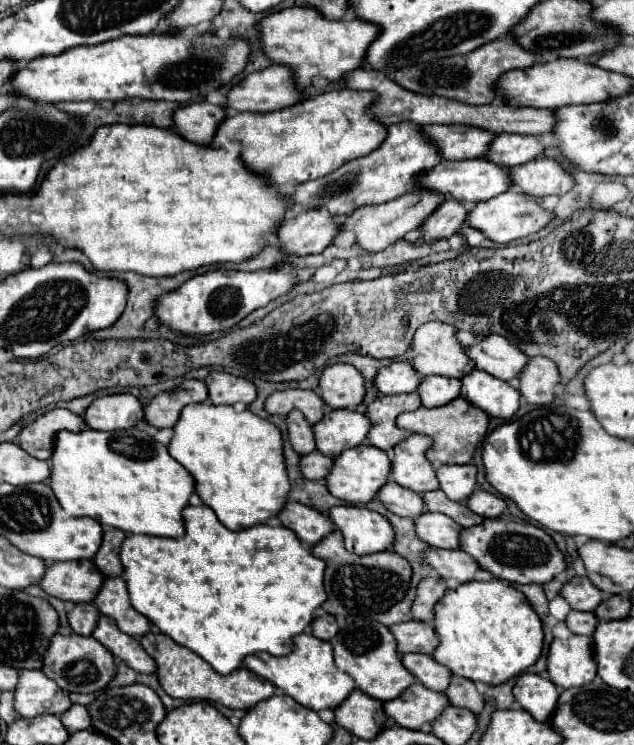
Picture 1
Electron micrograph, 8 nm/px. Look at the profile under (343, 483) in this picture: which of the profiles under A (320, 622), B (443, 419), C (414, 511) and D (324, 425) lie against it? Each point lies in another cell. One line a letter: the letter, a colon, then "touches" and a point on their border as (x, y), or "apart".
A: apart
B: apart
C: touches (381, 487)
D: touches (347, 448)

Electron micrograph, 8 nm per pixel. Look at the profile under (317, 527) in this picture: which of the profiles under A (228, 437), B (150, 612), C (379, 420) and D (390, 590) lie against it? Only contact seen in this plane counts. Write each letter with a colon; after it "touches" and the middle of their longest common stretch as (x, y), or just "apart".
A: touches (282, 507)
B: touches (296, 536)
C: apart
D: touches (322, 537)

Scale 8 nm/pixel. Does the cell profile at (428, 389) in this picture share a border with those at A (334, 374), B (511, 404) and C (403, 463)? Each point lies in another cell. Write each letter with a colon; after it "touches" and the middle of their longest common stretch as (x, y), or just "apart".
A: apart
B: touches (460, 387)
C: apart

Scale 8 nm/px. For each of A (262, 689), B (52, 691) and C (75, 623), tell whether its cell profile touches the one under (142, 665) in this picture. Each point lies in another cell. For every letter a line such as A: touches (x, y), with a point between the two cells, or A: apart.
A: touches (148, 654)
B: apart
C: touches (95, 625)

